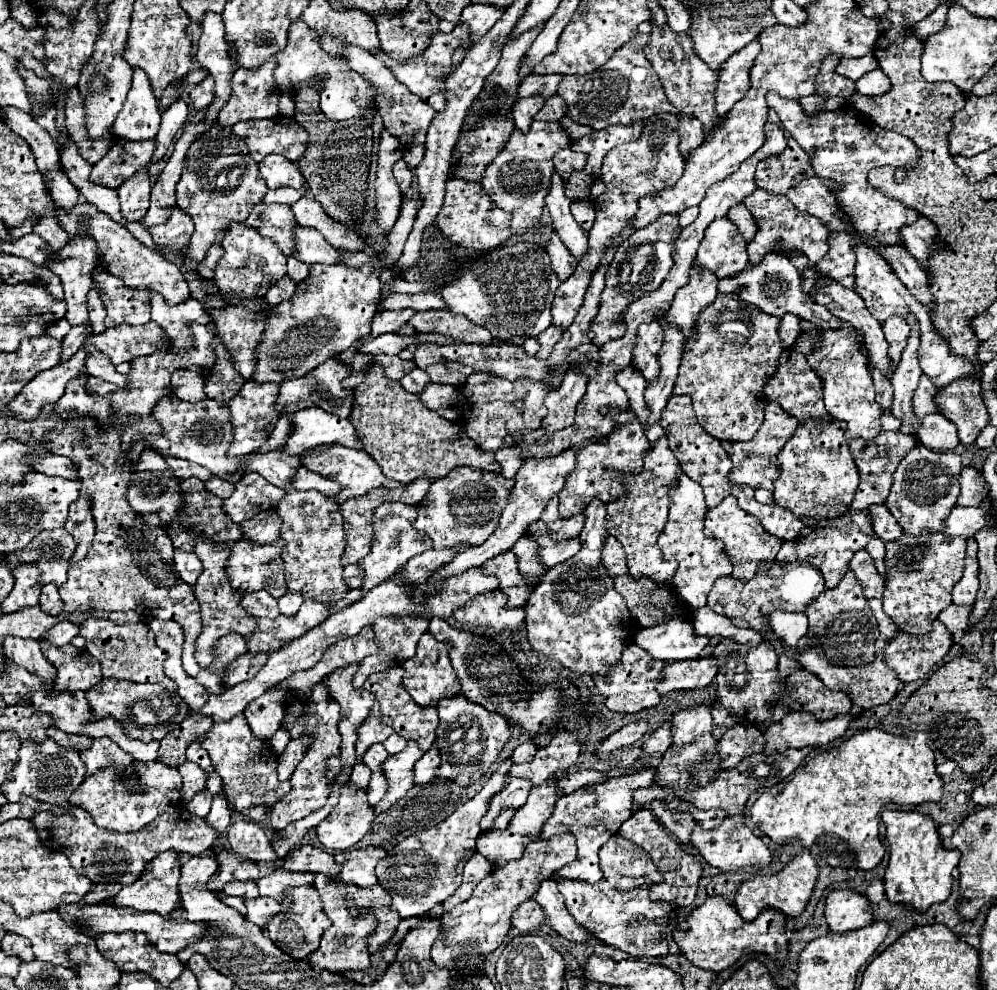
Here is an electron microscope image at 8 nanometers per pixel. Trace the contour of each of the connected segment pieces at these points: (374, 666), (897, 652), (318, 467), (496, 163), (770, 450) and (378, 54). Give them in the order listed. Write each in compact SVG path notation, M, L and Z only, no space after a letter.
M403 616L403 618L381 618L373 624L377 630L377 642L381 642L381 654L365 658L353 676L353 686L361 688L369 674L387 670L389 666L403 664L413 658L417 640L427 632L429 618L423 616Z
M941 620L933 622L931 632L927 634L907 634L897 632L891 640L885 642L885 664L893 668L901 682L913 682L931 672L937 662L949 652L953 638Z
M327 444L323 450L303 454L301 464L305 468L309 468L309 470L325 476L325 478L331 478L333 482L339 482L343 486L343 490L339 494L335 494L335 498L333 498L337 504L343 504L345 500L355 498L355 496L363 496L371 488L381 486L381 470L379 470L377 462L373 462L373 458L369 458L369 454L365 454L363 450L345 448L341 444Z
M533 122L527 134L515 128L497 158L485 168L481 186L501 210L509 210L513 214L513 234L523 234L539 224L553 172L553 154L565 146L569 146L569 136L561 132L557 122Z
M769 402L765 406L765 420L763 420L761 428L757 430L757 434L749 442L723 442L723 448L727 450L727 454L729 454L731 462L733 462L733 468L729 472L729 484L731 486L745 486L747 484L751 488L773 490L773 482L777 478L775 456L779 454L783 444L789 440L789 436L793 434L797 424L799 424L799 420L795 416L787 414L775 402Z
M455 26L455 30L449 32L449 34L439 32L439 30L433 32L429 46L427 46L421 54L411 56L411 58L407 58L405 62L393 60L391 54L385 52L383 48L373 50L373 56L375 56L377 60L381 60L381 62L393 72L393 76L395 76L399 82L403 82L413 94L417 94L423 102L427 102L431 108L435 108L435 110L439 112L441 108L445 108L445 104L443 104L443 94L441 94L441 88L445 86L445 66L449 66L449 58L451 58L451 54L453 54L453 46L457 46L457 42L465 42L465 28L463 28L463 26Z

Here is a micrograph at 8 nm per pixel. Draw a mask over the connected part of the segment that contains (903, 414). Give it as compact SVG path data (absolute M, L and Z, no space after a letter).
M913 314L905 316L905 322L911 328L907 346L903 350L901 362L891 378L891 384L895 388L895 400L893 400L893 414L903 420L901 432L909 432L915 434L917 428L913 424L919 422L919 418L913 414L911 410L911 398L913 398L913 390L917 388L919 376L921 376L921 368L917 362L917 348L919 348L919 326L917 326L917 318Z

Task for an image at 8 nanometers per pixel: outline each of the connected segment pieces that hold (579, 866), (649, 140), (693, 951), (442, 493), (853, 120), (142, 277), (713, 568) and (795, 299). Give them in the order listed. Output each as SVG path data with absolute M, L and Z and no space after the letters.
M645 768L645 770L633 772L629 776L609 778L605 782L601 782L601 784L583 786L583 788L575 790L573 794L561 796L557 800L557 806L555 806L551 818L545 822L541 836L551 838L553 834L573 832L575 838L577 838L579 850L577 850L577 860L573 860L571 864L563 866L559 870L559 874L555 874L555 876L563 876L563 878L571 878L571 880L599 882L601 880L601 868L599 868L597 850L603 846L603 842L607 842L609 836L615 834L617 826L621 826L623 820L630 818L633 804L631 790L635 790L639 786L653 786L655 776L657 776L655 768Z
M665 112L665 114L657 114L657 116L649 118L637 140L633 140L629 144L615 146L603 158L601 180L605 184L605 192L601 196L597 196L597 200L595 200L595 212L597 212L595 224L587 232L589 248L581 256L575 272L557 288L557 298L553 300L553 310L551 310L555 326L565 328L573 322L577 310L583 304L587 286L591 282L591 274L597 270L599 262L605 258L605 252L611 246L611 240L617 234L621 234L621 230L631 226L631 222L639 210L639 198L655 196L661 190L675 186L677 178L681 178L685 160L681 160L677 146L679 146L679 116Z
M711 896L699 908L695 908L685 918L685 922L687 922L687 930L675 930L673 938L681 948L681 954L703 970L719 972L731 966L739 956L747 952L767 952L769 956L777 960L783 958L785 962L785 956L787 956L787 938L783 934L785 914L777 910L763 908L753 922L747 922L741 918L741 914L733 904L725 902L725 898Z
M457 466L445 478L433 480L429 492L419 502L419 516L415 528L429 534L433 548L447 548L455 544L479 546L495 532L501 510L505 508L513 490L513 480L501 478L501 474L475 470L471 466Z
M773 92L767 94L767 106L779 114L783 128L809 154L815 176L835 180L839 184L839 190L835 194L837 202L853 220L853 226L857 226L857 230L863 230L861 234L865 234L871 246L877 246L877 242L873 242L873 234L877 234L883 242L901 242L899 228L905 224L913 224L919 218L919 212L871 188L867 184L867 174L869 170L879 166L895 166L905 168L905 172L909 172L919 164L919 148L913 142L909 142L909 138L897 132L881 130L881 126L877 126L869 116L857 114L849 108L841 108L835 112L805 114L797 102L789 102Z
M89 202L79 204L73 214L61 214L61 210L57 210L57 218L69 234L73 234L73 230L77 230L77 214L81 214L81 210L85 210L85 214L89 214L89 232L93 234L93 238L97 242L97 252L105 254L105 264L107 264L109 274L121 278L125 282L125 286L129 286L129 288L143 288L143 290L159 292L167 302L171 302L171 306L175 302L183 302L191 294L189 286L187 286L183 274L177 270L177 266L171 266L171 262L165 262L165 258L161 258L159 254L153 254L153 250L147 250L145 246L141 246L141 242L137 242L129 234L129 230L125 230L123 226L117 226L117 222L113 222L107 214L93 210L93 206L89 206Z
M679 466L677 470L677 486L669 488L669 518L659 534L659 548L663 552L665 560L675 560L679 566L673 574L673 586L677 588L679 596L691 606L691 608L701 608L707 604L709 590L713 588L715 580L719 576L729 576L731 574L731 562L729 556L725 554L723 542L719 538L707 538L703 534L703 518L705 518L705 498L701 484L693 482L683 468Z
M767 254L759 264L747 264L745 270L741 270L735 276L729 278L721 278L719 280L719 292L737 292L741 296L741 300L761 308L763 312L771 314L771 316L785 316L795 314L803 320L811 320L815 322L819 328L829 328L829 326L837 326L837 318L833 314L829 314L829 310L825 310L825 306L817 306L817 302L813 302L801 288L801 276L797 274L795 266L791 264L789 258L785 258L783 254Z

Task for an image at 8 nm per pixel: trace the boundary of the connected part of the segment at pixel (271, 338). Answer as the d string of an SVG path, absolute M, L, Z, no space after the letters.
M313 264L309 276L297 284L293 298L281 302L277 306L277 314L269 318L269 326L265 326L265 342L261 342L261 354L257 354L257 374L253 374L255 382L283 382L285 378L297 378L313 370L317 364L327 358L337 356L347 350L357 338L367 336L371 330L373 314L377 312L375 300L381 292L377 280L377 266L349 268L341 264Z

